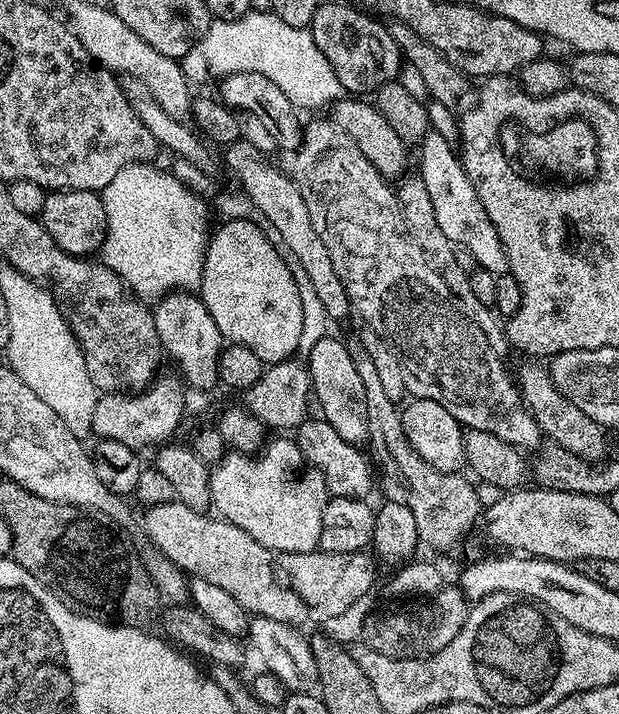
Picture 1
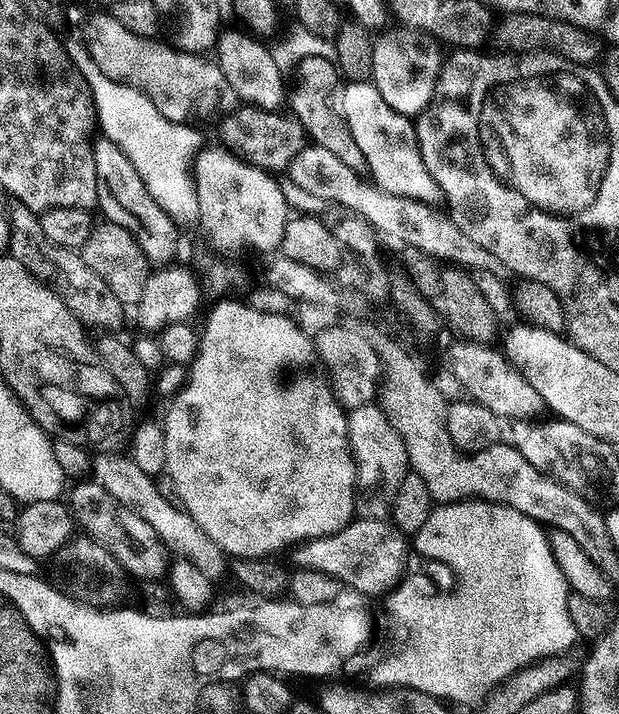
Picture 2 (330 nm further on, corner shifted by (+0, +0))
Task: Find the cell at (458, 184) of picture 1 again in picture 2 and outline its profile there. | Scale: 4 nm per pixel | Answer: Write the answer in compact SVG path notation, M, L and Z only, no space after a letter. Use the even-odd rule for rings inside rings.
M348 82L343 85L340 100L344 120L362 150L367 167L372 167L373 179L390 194L414 198L418 202L436 206L442 195L436 179L426 168L420 149L420 139L416 136L416 125L409 117L398 114L398 110L382 98L382 94L372 82Z

